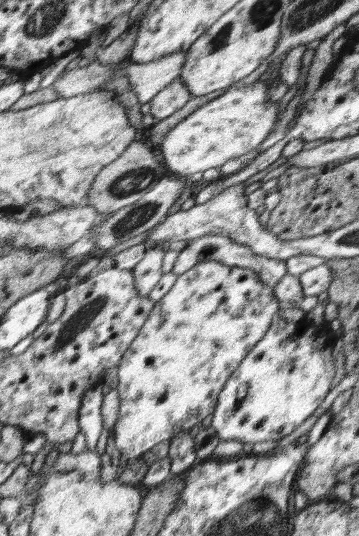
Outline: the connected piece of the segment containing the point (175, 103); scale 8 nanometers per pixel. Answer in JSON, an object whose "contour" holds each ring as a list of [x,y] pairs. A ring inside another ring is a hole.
{"contour":[[[179,79],[174,80],[149,102],[149,114],[158,122],[178,112],[178,109],[182,109],[190,99],[192,99],[192,95],[184,86],[184,82]]]}

